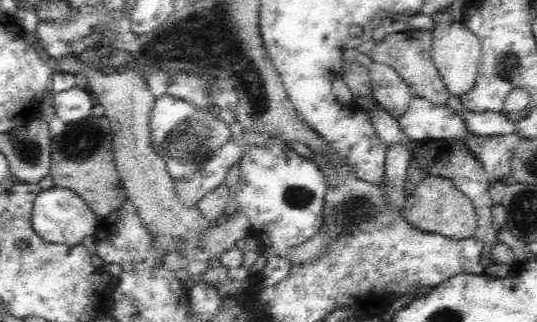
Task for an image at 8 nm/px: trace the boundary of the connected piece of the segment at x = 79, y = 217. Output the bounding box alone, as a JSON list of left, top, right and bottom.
[31,185,99,247]

